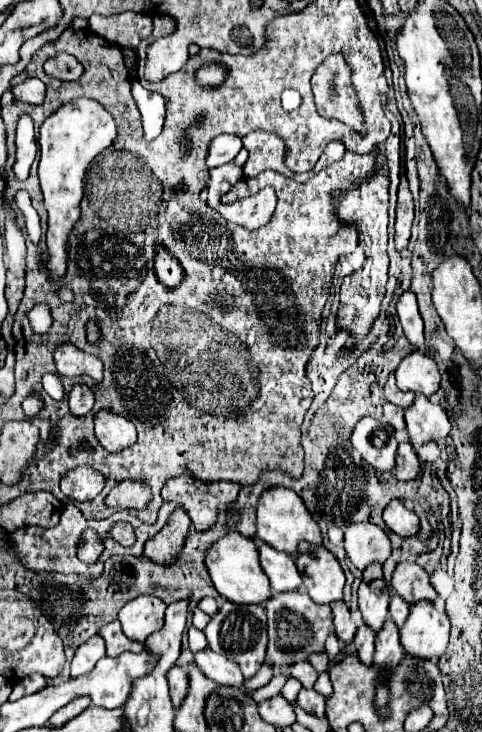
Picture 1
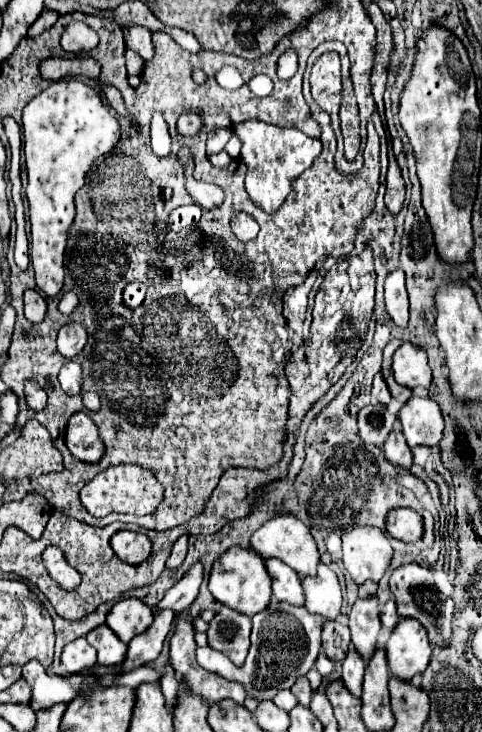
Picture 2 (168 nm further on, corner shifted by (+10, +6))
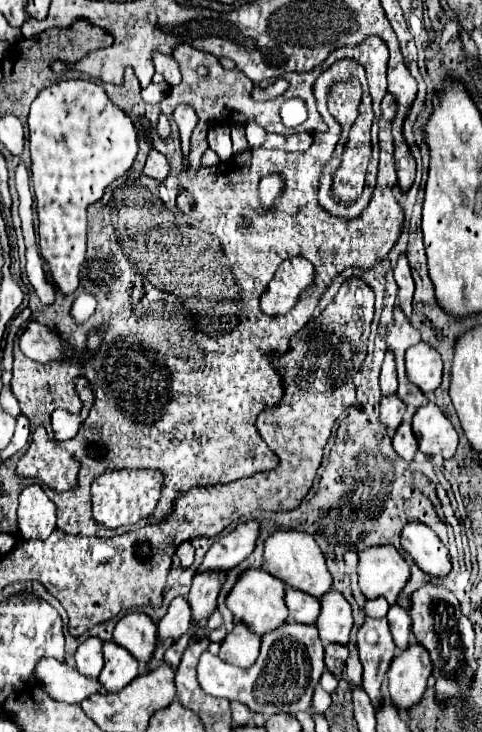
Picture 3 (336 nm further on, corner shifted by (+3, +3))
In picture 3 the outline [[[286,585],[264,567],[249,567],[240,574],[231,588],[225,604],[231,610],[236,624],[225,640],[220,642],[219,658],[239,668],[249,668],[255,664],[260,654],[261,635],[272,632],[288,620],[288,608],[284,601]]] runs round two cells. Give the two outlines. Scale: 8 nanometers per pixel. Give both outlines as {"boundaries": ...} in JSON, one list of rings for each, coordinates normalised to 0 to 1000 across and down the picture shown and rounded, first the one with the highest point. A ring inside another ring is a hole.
{"boundaries":[[[[546,773],[517,775],[492,790],[488,801],[467,817],[467,825],[490,850],[510,852],[517,861],[541,870],[544,866],[564,863],[598,847],[598,831],[589,821],[591,807],[591,796],[558,784]]],[[[490,850],[467,874],[456,877],[454,899],[496,913],[529,907],[539,893],[541,873],[510,852]]]]}

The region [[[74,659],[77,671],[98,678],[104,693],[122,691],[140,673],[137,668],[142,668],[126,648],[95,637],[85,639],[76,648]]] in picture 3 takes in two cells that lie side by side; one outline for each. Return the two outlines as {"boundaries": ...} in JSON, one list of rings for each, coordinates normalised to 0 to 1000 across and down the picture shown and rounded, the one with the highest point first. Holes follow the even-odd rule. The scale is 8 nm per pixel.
{"boundaries":[[[[187,870],[176,873],[158,885],[154,900],[160,917],[187,926],[203,926],[216,910],[210,872]]],[[[212,876],[216,910],[205,919],[203,929],[216,947],[241,947],[263,939],[290,919],[295,913],[288,902],[253,885],[239,876]]]]}

